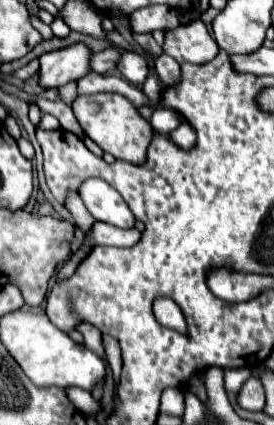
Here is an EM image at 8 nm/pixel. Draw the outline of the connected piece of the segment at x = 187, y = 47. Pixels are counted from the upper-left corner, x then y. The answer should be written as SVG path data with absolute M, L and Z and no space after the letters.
M191 21L165 33L163 51L177 63L207 63L219 53L219 47L203 21Z

